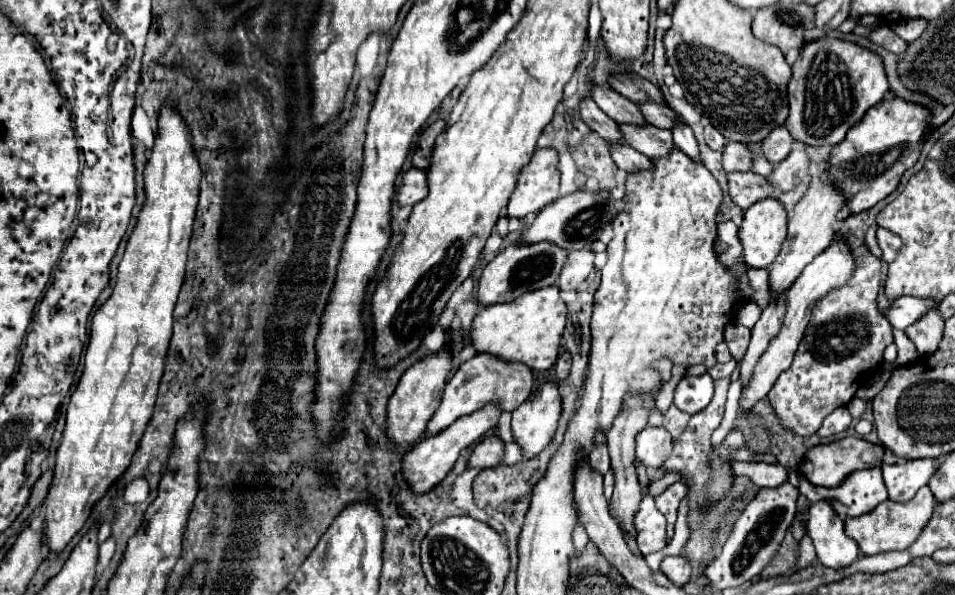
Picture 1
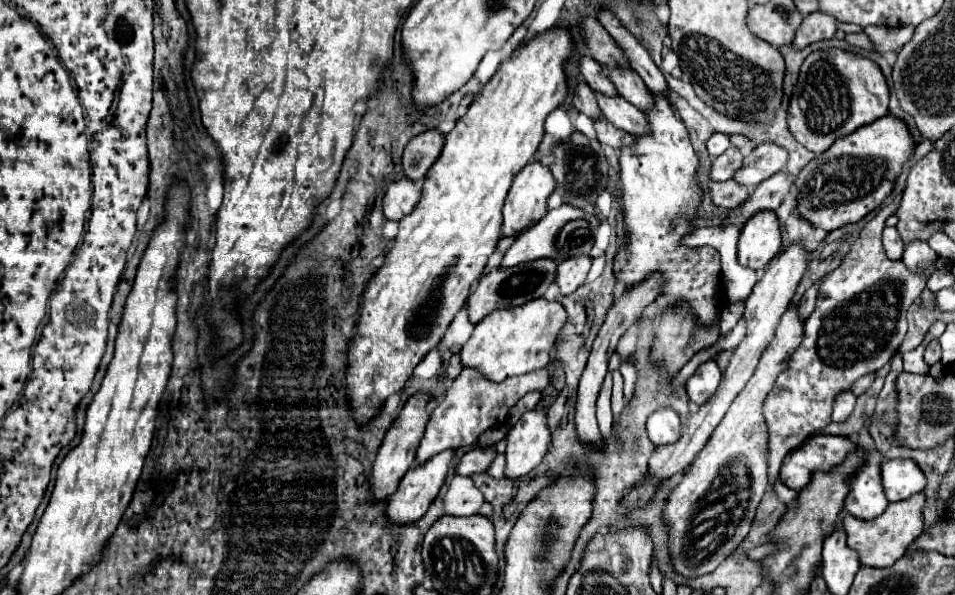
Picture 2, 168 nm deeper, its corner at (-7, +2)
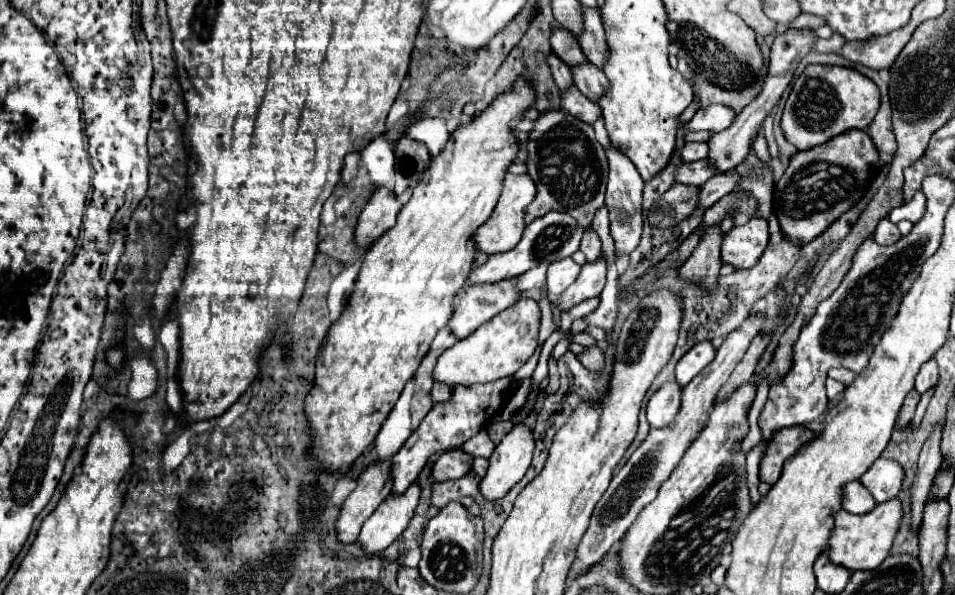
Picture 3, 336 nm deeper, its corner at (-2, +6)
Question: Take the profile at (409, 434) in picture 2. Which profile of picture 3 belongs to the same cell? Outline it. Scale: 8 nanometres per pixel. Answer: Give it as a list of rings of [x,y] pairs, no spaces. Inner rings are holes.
[[[377,461],[367,465],[359,477],[355,491],[345,499],[341,515],[337,519],[339,541],[357,541],[363,523],[373,515],[373,511],[391,493],[391,463]]]

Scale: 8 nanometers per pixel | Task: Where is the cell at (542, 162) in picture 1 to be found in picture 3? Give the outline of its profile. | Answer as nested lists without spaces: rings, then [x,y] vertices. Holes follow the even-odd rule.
[[[507,173],[505,181],[503,181],[501,197],[499,197],[499,203],[497,203],[493,215],[473,235],[473,241],[477,243],[479,251],[493,255],[493,253],[503,253],[503,251],[513,249],[525,231],[525,217],[527,217],[525,209],[533,199],[535,199],[535,183],[531,181],[531,177],[527,177],[527,173],[521,173],[521,175]]]

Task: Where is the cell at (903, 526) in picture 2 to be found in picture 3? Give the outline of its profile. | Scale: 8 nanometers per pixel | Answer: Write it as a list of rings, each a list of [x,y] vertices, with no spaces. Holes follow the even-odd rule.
[[[899,499],[879,503],[873,511],[869,511],[865,515],[853,515],[853,513],[847,513],[841,509],[839,513],[835,513],[835,529],[829,539],[831,561],[847,567],[851,571],[877,569],[891,551],[895,535],[899,533],[901,519],[903,519],[903,503]]]

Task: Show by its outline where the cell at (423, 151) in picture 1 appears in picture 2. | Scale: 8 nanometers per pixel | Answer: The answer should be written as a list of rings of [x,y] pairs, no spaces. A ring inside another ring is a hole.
[[[436,129],[416,135],[404,149],[404,157],[402,157],[404,175],[410,181],[422,179],[426,171],[432,167],[432,163],[440,157],[442,145],[444,145],[444,137]]]

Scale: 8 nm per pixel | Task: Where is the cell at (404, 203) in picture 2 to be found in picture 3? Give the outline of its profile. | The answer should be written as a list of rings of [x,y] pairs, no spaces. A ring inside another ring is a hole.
[[[379,187],[373,191],[371,199],[363,207],[355,231],[355,239],[361,247],[365,247],[369,241],[375,241],[381,237],[387,229],[395,225],[395,217],[401,209],[401,201],[397,195],[385,187]]]

